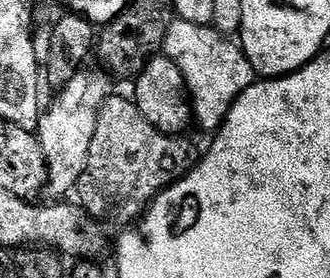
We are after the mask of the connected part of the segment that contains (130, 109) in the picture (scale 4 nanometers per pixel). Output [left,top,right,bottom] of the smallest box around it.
[76,95,200,222]

